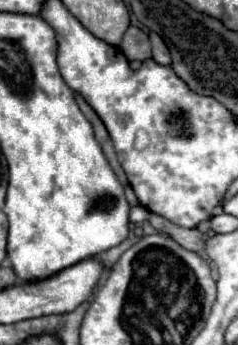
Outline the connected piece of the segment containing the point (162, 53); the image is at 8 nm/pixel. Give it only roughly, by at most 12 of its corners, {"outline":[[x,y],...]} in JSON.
{"outline":[[151,32],[153,60],[171,64],[169,48],[159,34]]}

